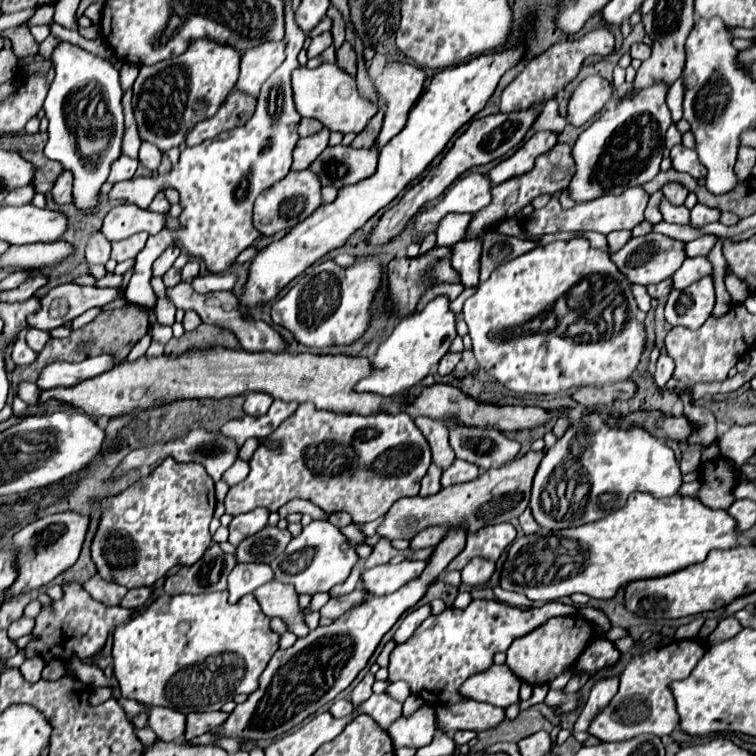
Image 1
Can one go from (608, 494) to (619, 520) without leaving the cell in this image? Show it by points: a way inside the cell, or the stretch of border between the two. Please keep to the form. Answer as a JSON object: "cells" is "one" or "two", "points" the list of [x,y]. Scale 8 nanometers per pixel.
{"cells":"two","points":[[579,526],[602,520],[606,515],[613,513],[619,508],[623,508],[627,503],[627,498],[633,492],[644,492],[652,496]]}

